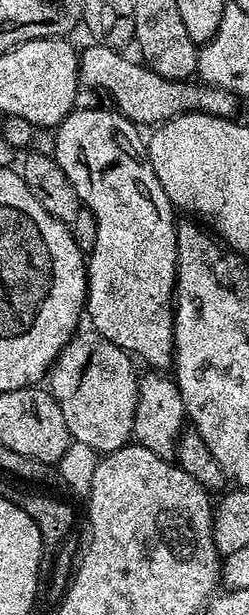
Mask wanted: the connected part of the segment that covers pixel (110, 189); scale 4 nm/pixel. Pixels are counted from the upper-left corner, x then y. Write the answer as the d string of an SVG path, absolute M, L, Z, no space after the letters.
M75 107L74 111L62 119L58 125L54 136L54 149L52 155L54 160L64 170L68 181L75 187L76 194L79 195L81 203L98 219L96 226L96 246L93 252L89 253L88 263L86 266L86 307L85 315L90 316L89 327L93 331L99 332L108 342L120 346L125 352L129 352L131 357L143 360L144 363L150 364L151 369L166 370L174 362L174 301L176 299L176 285L178 283L178 247L176 246L176 234L178 225L176 223L176 209L170 203L168 194L164 194L164 186L160 186L160 178L156 178L156 170L152 170L152 162L148 155L148 144L141 136L139 125L133 124L127 116L123 116L117 110L106 108L82 108Z

